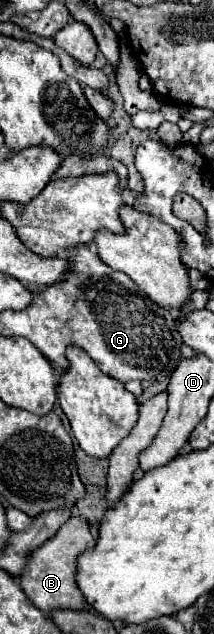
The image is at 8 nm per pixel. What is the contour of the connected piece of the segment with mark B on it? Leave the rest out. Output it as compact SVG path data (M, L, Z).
M71 517L61 531L53 537L53 541L49 539L49 543L45 547L41 547L41 551L33 551L33 557L29 559L29 567L25 567L25 571L19 577L19 585L25 591L25 595L29 597L29 601L41 609L43 613L51 615L57 609L71 609L71 611L87 611L89 605L83 597L83 593L77 587L77 561L79 557L95 547L95 539L89 533L89 525L83 517Z

